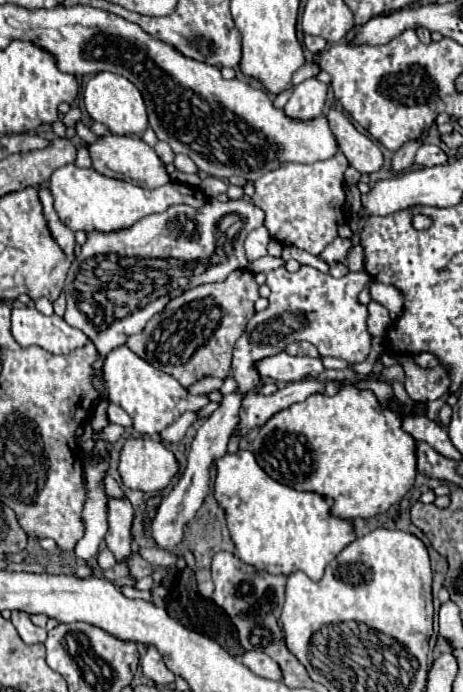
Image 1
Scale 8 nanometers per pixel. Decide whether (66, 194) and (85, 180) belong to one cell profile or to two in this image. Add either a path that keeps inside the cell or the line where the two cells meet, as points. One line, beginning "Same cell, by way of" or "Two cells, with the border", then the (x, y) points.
Same cell, by way of (75, 189)

